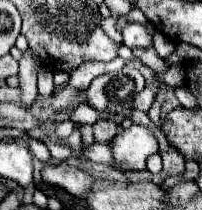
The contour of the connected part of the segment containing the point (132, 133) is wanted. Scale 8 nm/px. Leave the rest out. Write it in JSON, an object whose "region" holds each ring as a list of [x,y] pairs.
{"region":[[[132,125],[118,133],[110,141],[110,147],[114,157],[112,167],[118,171],[142,171],[146,169],[146,157],[158,153],[156,137],[142,125]]]}

